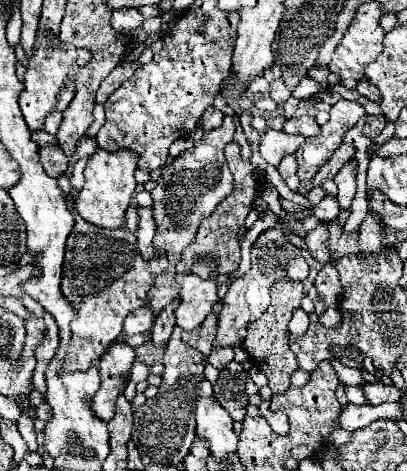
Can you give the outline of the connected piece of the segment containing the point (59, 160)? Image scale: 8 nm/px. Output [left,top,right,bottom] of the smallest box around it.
[39,145,67,179]

